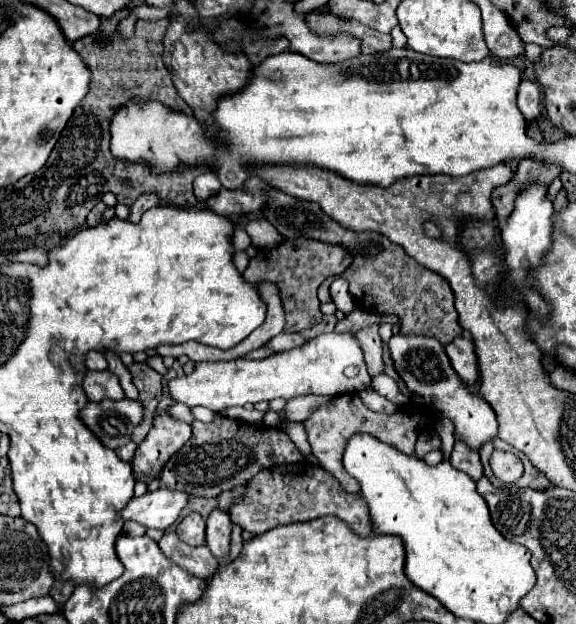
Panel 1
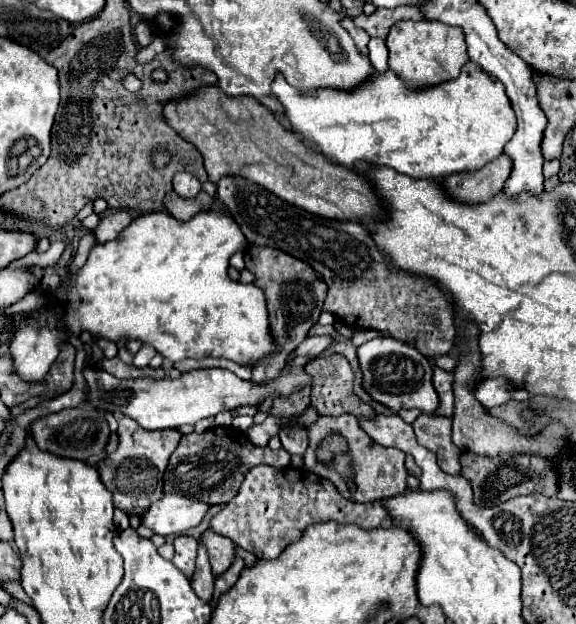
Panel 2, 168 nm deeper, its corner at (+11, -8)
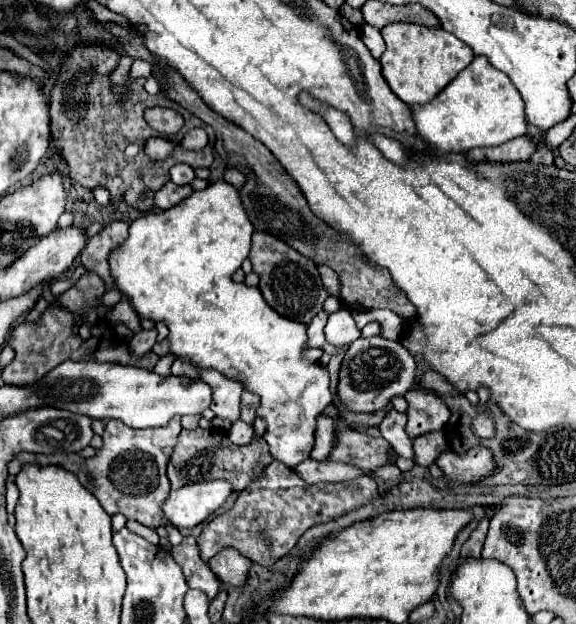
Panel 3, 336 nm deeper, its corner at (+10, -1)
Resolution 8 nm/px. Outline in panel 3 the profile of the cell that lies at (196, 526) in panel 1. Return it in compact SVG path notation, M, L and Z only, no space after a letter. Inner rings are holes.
M191 536L183 538L181 546L175 546L171 550L171 556L181 566L189 588L197 588L197 590L205 592L209 600L213 600L217 596L221 582L217 580L217 576L213 576L211 568L201 560L195 538L191 538Z

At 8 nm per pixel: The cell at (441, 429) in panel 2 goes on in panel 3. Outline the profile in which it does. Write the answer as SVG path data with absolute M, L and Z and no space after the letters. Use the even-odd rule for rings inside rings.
M429 432L425 436L419 436L413 440L413 452L415 452L415 464L431 466L435 464L437 456L447 450L447 438L443 432Z

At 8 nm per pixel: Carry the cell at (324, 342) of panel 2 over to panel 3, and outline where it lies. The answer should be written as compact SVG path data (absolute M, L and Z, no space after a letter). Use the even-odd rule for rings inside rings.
M337 310L337 312L329 314L327 326L325 326L325 336L327 336L329 344L347 346L361 336L361 330L355 326L355 320L351 318L349 310Z

